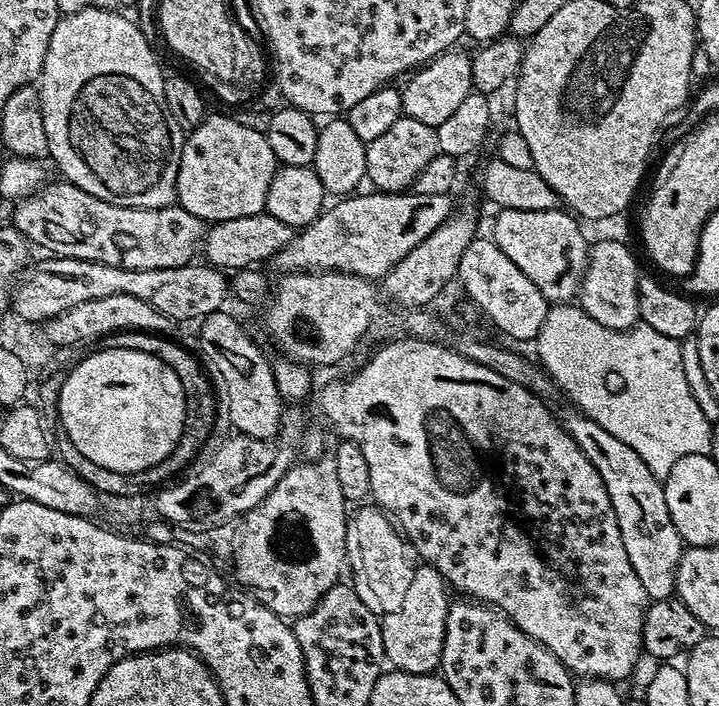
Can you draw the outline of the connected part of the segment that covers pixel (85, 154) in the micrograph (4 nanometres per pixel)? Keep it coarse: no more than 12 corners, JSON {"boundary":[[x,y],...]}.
{"boundary":[[125,13],[50,34],[48,156],[114,206],[170,208],[186,133]]}

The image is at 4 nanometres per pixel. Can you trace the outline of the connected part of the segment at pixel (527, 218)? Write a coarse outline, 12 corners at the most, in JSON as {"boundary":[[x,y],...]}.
{"boundary":[[571,211],[495,213],[490,239],[549,305],[577,299],[589,241]]}

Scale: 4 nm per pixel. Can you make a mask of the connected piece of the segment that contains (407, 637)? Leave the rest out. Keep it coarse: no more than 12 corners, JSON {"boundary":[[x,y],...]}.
{"boundary":[[421,563],[402,606],[383,617],[393,669],[440,668],[450,603],[444,576]]}

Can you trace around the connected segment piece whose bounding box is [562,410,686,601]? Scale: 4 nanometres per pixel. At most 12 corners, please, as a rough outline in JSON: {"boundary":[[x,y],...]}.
{"boundary":[[562,416],[610,494],[649,601],[669,599],[686,545],[663,483],[626,442]]}

